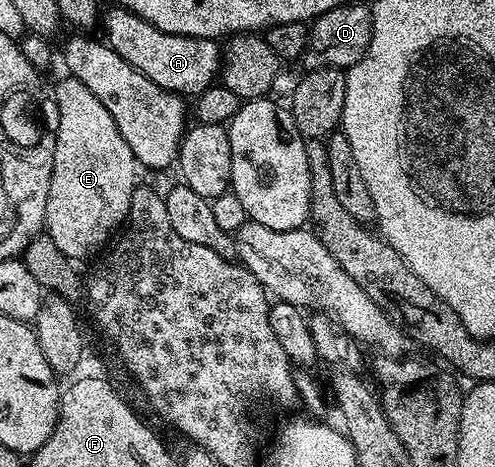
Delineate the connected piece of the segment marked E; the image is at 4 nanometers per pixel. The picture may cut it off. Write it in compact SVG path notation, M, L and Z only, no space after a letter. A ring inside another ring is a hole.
M65 76L54 89L52 100L58 107L60 122L52 142L53 169L48 187L48 203L45 205L45 232L48 237L73 261L92 256L111 240L110 234L124 224L131 207L131 197L136 192L138 164L132 149L116 127L115 120L105 110L100 99L75 77Z

